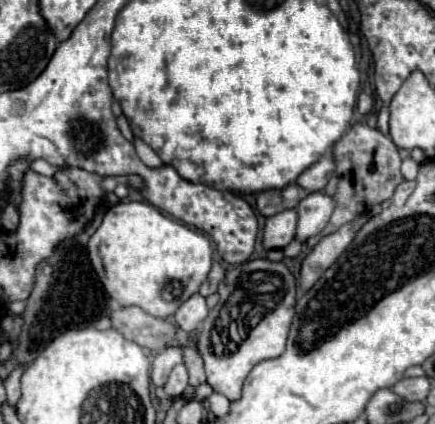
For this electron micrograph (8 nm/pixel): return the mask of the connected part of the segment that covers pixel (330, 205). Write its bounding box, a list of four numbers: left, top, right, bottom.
[296,191,334,241]

